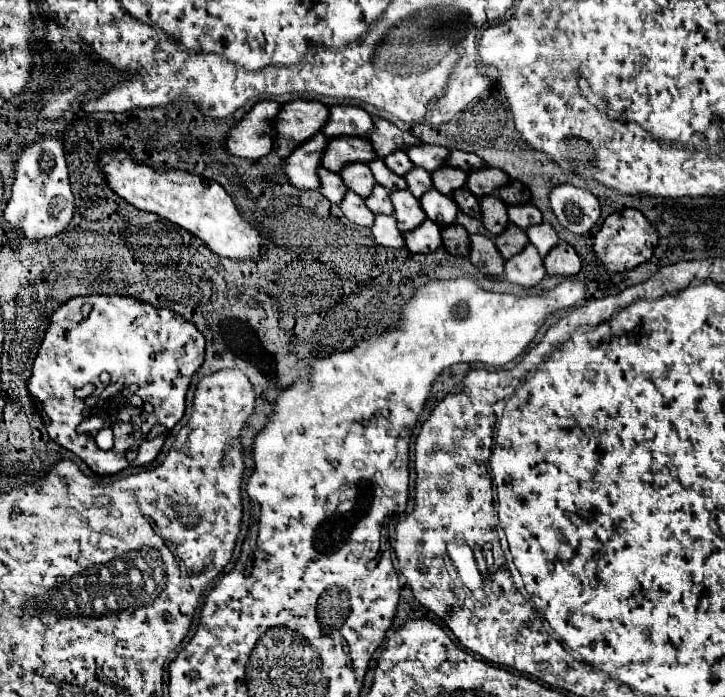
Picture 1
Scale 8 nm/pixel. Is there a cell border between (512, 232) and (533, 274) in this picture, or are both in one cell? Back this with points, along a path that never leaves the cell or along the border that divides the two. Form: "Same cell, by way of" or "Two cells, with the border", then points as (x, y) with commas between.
Two cells, with the border (505, 260), (521, 253), (522, 249), (525, 249), (529, 242)

